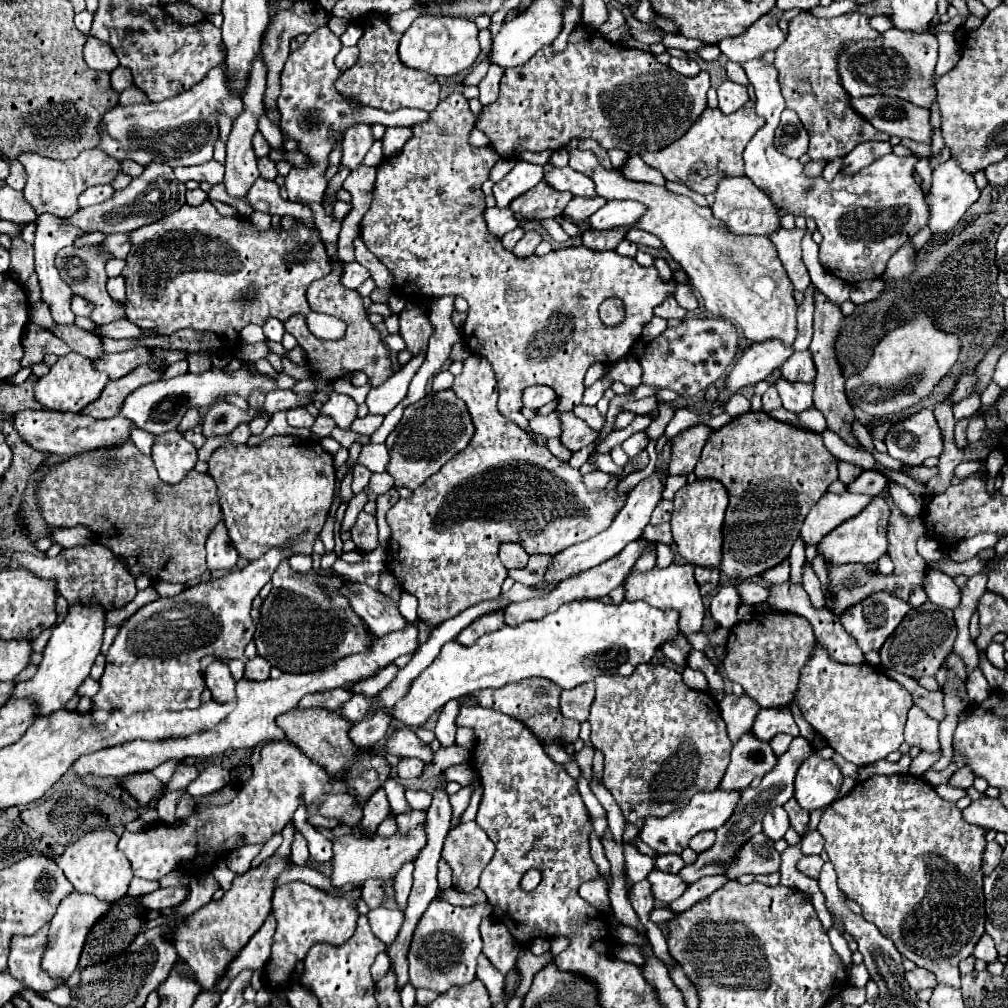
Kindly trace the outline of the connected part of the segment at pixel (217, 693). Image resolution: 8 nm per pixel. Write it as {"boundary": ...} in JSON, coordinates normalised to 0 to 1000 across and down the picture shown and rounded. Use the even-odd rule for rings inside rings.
{"boundary":[[[213,655],[203,665],[203,679],[211,687],[211,694],[229,696],[233,692],[233,675],[221,655]]]}

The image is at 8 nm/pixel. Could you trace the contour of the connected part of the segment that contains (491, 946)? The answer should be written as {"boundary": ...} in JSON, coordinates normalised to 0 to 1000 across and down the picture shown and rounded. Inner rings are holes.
{"boundary":[[[487,911],[477,915],[477,931],[479,931],[479,944],[487,952],[487,956],[497,964],[503,966],[513,956],[515,938],[501,917],[489,917]]]}

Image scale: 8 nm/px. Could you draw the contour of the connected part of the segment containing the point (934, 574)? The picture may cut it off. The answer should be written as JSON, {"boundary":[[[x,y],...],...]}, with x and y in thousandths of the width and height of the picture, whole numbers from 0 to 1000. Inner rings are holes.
{"boundary":[[[920,565],[920,577],[918,577],[918,587],[924,597],[947,605],[953,599],[953,587],[947,581],[945,573],[939,571],[938,567],[932,565]]]}

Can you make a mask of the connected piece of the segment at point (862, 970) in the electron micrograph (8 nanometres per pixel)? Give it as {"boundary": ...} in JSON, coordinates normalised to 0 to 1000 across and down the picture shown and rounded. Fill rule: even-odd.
{"boundary":[[[856,955],[841,958],[841,972],[845,977],[858,979],[862,971],[863,967]]]}

